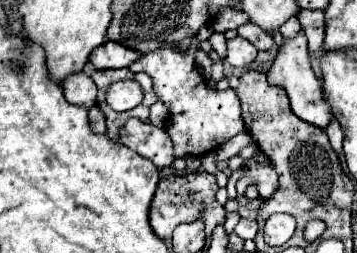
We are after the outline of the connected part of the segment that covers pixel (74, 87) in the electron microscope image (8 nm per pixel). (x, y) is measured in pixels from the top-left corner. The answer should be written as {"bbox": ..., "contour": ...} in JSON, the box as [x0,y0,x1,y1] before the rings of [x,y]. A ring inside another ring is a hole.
{"bbox":[62,72,96,108],"contour":[[[86,72],[66,78],[66,84],[62,88],[64,88],[64,96],[70,104],[80,104],[84,108],[90,108],[96,102],[96,86],[92,84],[92,80]]]}

